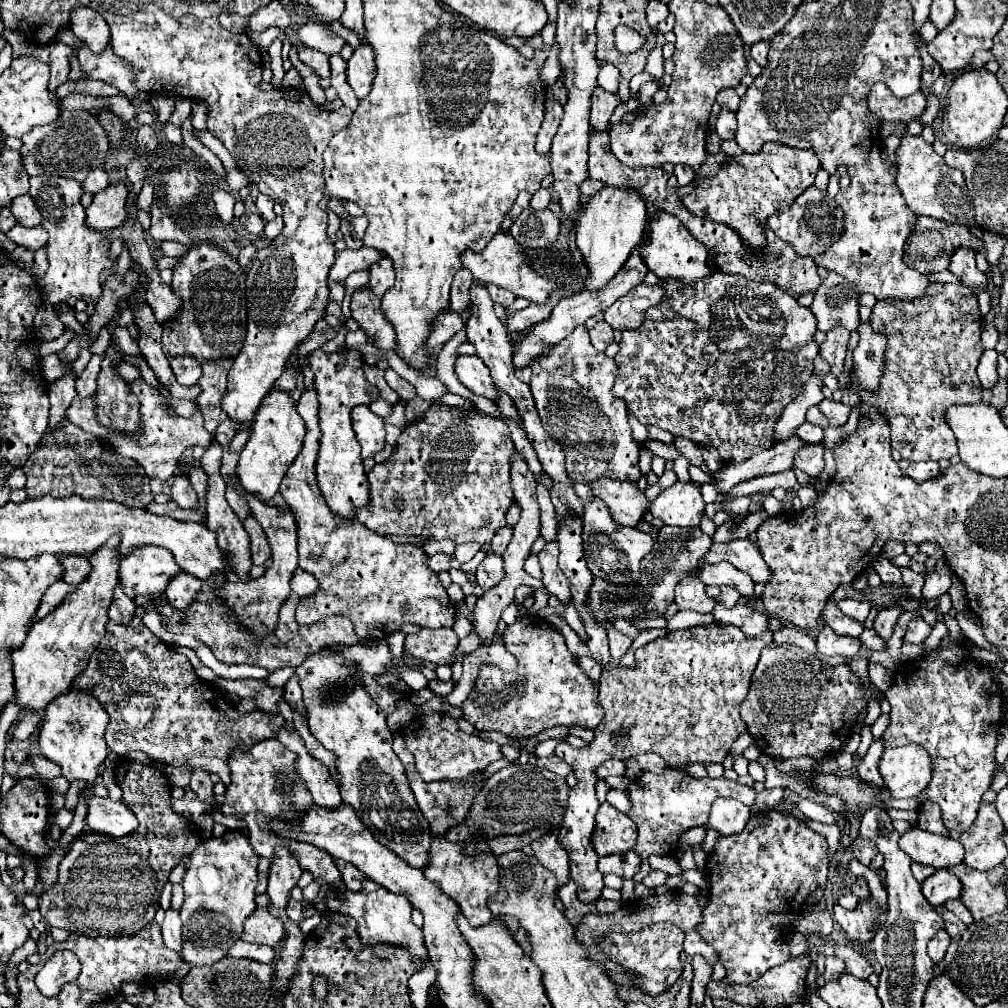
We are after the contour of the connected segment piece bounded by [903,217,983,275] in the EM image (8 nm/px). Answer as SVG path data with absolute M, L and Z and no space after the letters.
M917 217L917 223L915 223L911 235L907 237L907 243L905 243L903 261L909 267L919 269L923 275L939 273L939 271L945 271L949 267L949 257L951 257L951 253L955 251L957 245L971 247L971 249L981 249L983 247L983 241L981 239L975 239L969 233L969 229L963 227L963 225L947 225L947 223L937 221L937 219L931 219L931 217Z

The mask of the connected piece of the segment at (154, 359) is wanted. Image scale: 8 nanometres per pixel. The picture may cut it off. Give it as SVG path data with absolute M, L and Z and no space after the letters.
M135 303L133 307L133 317L135 317L135 323L139 327L139 349L145 357L145 361L149 363L149 367L155 371L157 379L169 389L171 397L175 399L189 399L189 401L195 401L197 395L201 393L199 385L195 387L183 387L175 381L173 377L173 371L169 367L169 359L165 357L163 349L161 349L161 325L157 323L149 303Z

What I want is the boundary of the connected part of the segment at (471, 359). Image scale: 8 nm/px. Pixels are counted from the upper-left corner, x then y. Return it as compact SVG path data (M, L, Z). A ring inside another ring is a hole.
M461 355L455 361L457 379L469 387L477 395L485 395L489 399L497 397L497 387L489 375L487 365L477 355Z

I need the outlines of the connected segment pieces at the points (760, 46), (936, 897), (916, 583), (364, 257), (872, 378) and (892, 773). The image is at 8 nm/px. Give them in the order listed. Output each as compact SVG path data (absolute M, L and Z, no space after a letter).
M769 41L753 43L753 45L751 45L751 57L753 57L761 67L767 63L767 51L769 51Z
M937 869L923 883L923 895L931 905L943 905L949 899L957 899L961 895L959 879L947 869Z
M899 567L901 575L903 575L903 583L907 587L911 587L911 597L915 595L915 599L921 599L921 587L923 587L923 577L919 573L913 573L909 567Z
M371 247L361 249L343 249L337 253L337 261L329 271L329 281L343 283L353 271L367 271L375 261L379 261L381 251Z
M869 323L859 325L859 345L853 351L853 363L857 377L863 387L877 389L879 379L883 373L883 351L885 351L885 337L873 333Z
M919 743L885 749L879 773L895 799L913 797L931 781L931 757Z

